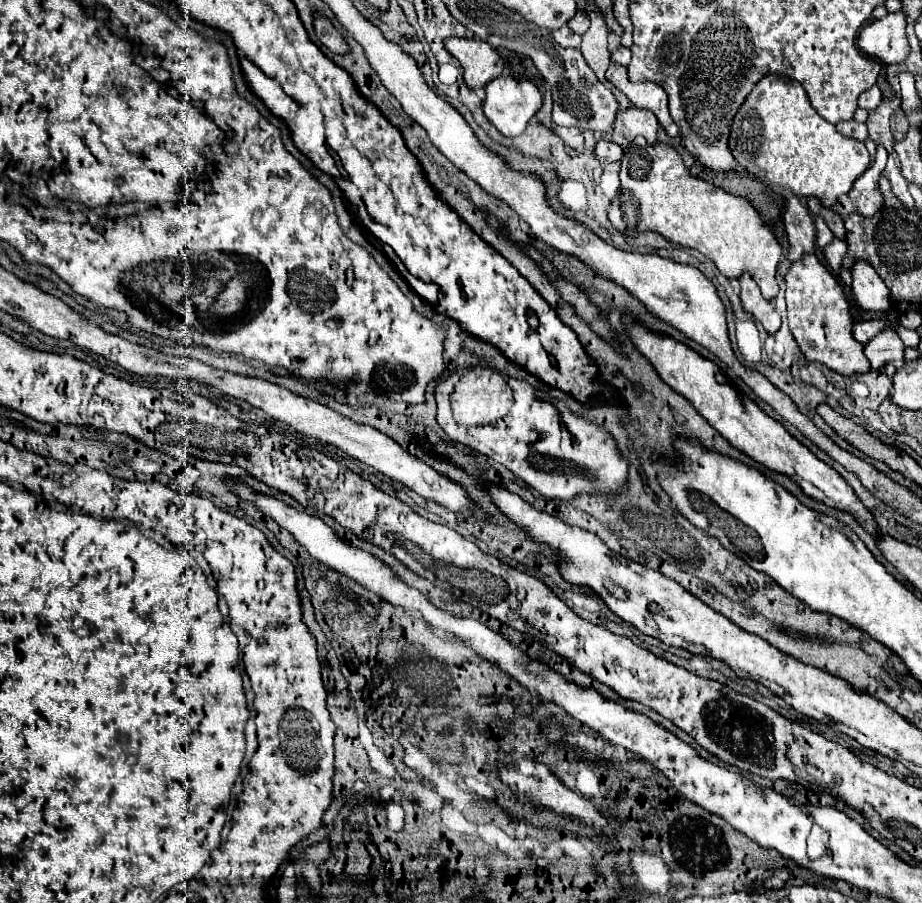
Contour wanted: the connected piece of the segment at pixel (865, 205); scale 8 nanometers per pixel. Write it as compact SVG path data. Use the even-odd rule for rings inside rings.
M878 145L874 165L870 165L860 175L860 179L852 185L848 195L838 199L838 203L832 207L836 213L840 213L842 217L848 217L850 213L860 213L864 217L872 217L874 213L880 211L880 207L884 207L884 197L880 193L878 181L886 167L886 157L888 157L888 153L886 153L884 145Z

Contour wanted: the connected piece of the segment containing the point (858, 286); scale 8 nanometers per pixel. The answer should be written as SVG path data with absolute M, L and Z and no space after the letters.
M856 259L850 267L852 273L852 295L860 309L864 311L886 311L890 309L890 293L884 281L880 281L876 269L868 261Z

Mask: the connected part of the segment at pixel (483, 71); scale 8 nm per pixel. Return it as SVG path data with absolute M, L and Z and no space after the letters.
M446 37L444 47L460 61L464 67L464 81L472 89L484 87L504 69L504 61L498 51L476 37Z

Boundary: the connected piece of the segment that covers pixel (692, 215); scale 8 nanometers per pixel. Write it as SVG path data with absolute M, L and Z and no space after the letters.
M636 137L628 147L624 147L620 177L622 187L608 209L608 219L614 221L612 225L618 231L634 233L634 227L636 231L658 231L672 243L698 249L702 255L712 259L718 271L728 279L740 277L744 271L750 273L764 299L770 301L778 295L776 267L782 257L782 245L748 201L724 193L724 189L708 181L694 179L674 147L666 143L648 145L644 137Z

